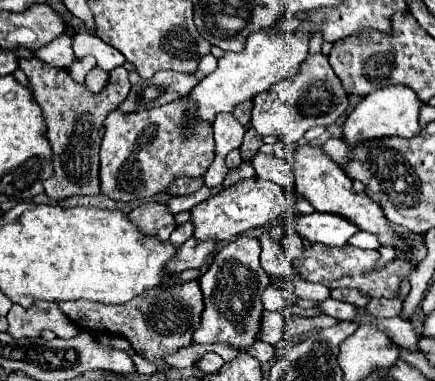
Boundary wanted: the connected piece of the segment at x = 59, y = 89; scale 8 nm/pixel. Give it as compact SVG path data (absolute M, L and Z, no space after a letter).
M19 59L19 67L27 75L33 95L43 107L49 127L49 141L53 145L53 169L55 177L45 181L45 193L53 199L65 199L71 195L97 195L99 193L99 129L107 113L117 109L131 91L129 71L115 67L109 71L109 81L101 93L91 93L85 83L75 81L67 69L57 69L41 59Z

